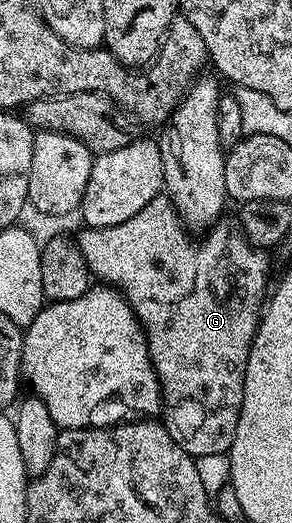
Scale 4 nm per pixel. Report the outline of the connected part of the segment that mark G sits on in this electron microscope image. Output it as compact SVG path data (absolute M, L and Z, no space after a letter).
M160 196L158 198L154 198L153 200L149 200L149 204L145 204L145 208L141 208L141 212L137 212L137 216L129 216L129 220L121 220L121 224L113 224L109 228L97 228L96 226L87 226L83 228L83 231L77 235L77 241L79 243L79 247L81 248L81 252L85 256L85 264L89 264L89 268L91 269L92 275L100 283L106 284L108 286L113 286L117 290L123 291L123 295L125 296L125 300L127 303L133 308L133 312L137 316L137 320L143 326L143 334L147 337L147 347L149 348L149 356L151 357L151 363L153 364L153 368L157 372L157 376L159 377L159 383L161 384L161 392L163 393L163 404L161 407L161 421L163 427L167 429L169 432L169 436L173 436L173 440L177 443L181 448L185 448L185 452L191 455L192 458L197 458L206 455L212 455L214 453L223 453L226 454L230 451L231 445L233 444L233 440L237 436L237 420L241 416L241 404L243 403L243 389L245 388L245 368L247 367L247 361L249 360L249 352L251 351L251 345L253 344L253 340L255 339L255 333L257 332L257 328L259 327L259 319L265 309L265 299L269 294L269 286L267 290L267 277L271 274L271 262L267 257L269 257L268 251L261 250L259 247L255 246L251 243L249 239L245 236L245 232L241 227L239 227L238 221L231 220L231 222L227 222L228 220L220 220L215 223L214 226L210 227L206 231L205 236L207 238L203 238L200 242L194 242L191 237L193 237L192 231L188 229L188 227L184 226L183 219L180 218L177 211L175 211L175 205L171 203L170 198L166 196Z

